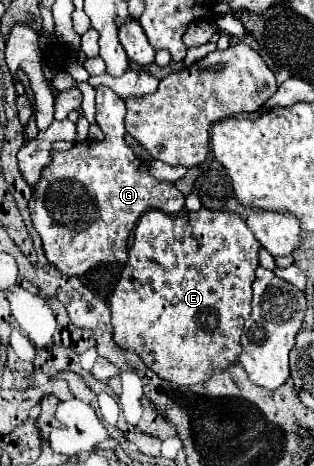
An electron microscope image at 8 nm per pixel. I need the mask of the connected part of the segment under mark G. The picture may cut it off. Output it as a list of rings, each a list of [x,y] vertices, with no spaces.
[[[97,86],[97,124],[103,130],[103,140],[87,140],[76,143],[70,150],[55,152],[51,162],[41,172],[37,186],[33,188],[33,198],[29,202],[29,212],[33,226],[43,242],[43,252],[47,260],[65,276],[81,276],[89,268],[99,264],[127,262],[127,240],[135,228],[139,216],[147,210],[161,210],[165,214],[177,214],[183,210],[183,194],[169,182],[161,182],[149,174],[149,170],[139,170],[141,160],[135,156],[131,146],[125,142],[125,102],[113,94],[107,86]]]

